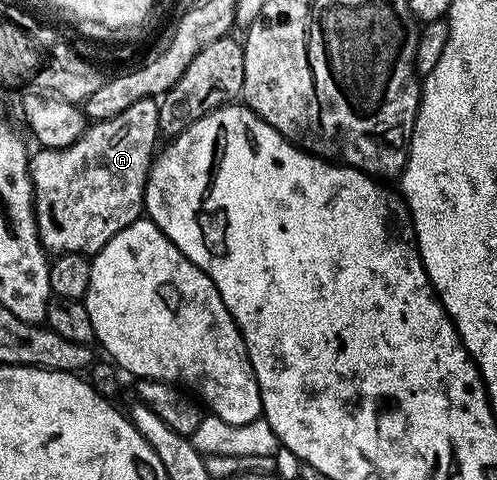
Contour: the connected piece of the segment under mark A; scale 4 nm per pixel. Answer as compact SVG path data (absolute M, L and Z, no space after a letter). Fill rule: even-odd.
M145 97L132 103L132 107L124 107L124 111L120 111L120 115L112 115L112 119L87 124L76 143L63 149L39 148L38 154L30 157L34 218L38 224L38 238L47 254L99 253L108 239L143 216L146 176L150 173L150 162L156 156L154 144L158 140L158 101L153 97Z

